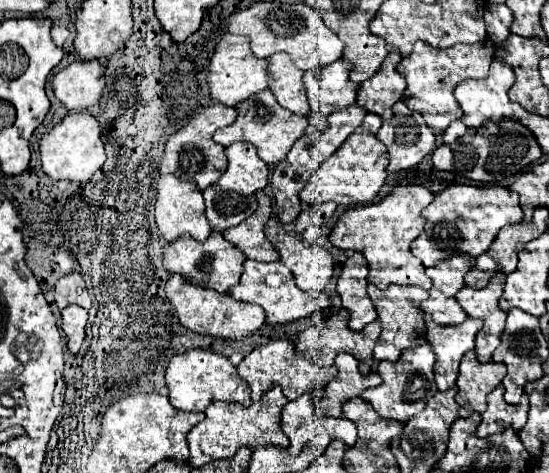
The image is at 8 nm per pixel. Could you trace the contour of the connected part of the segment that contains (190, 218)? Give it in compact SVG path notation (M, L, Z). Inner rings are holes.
M160 176L158 178L154 214L156 214L156 226L168 242L176 242L184 234L190 234L196 240L206 240L212 232L212 228L206 220L206 214L204 214L202 192L194 186L194 182L180 180L176 176Z

